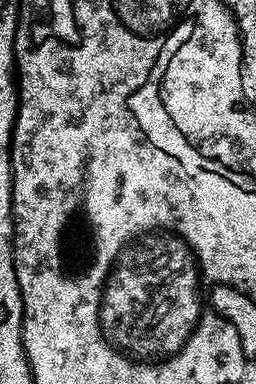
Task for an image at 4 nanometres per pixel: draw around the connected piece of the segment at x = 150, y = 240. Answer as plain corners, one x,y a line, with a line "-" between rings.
153,230
129,244
116,257
100,298
100,326
104,335
121,352
144,362
159,362
180,351
199,324
201,311
202,281
192,248
181,236

